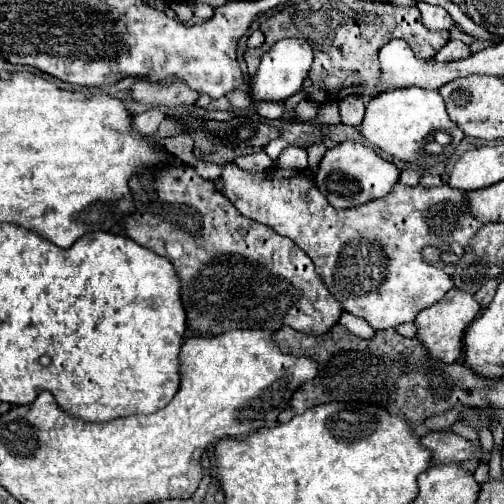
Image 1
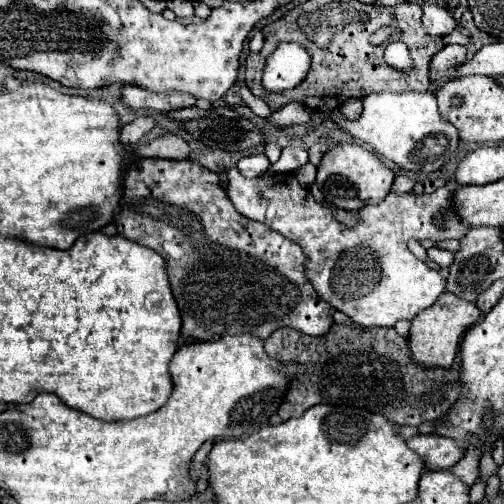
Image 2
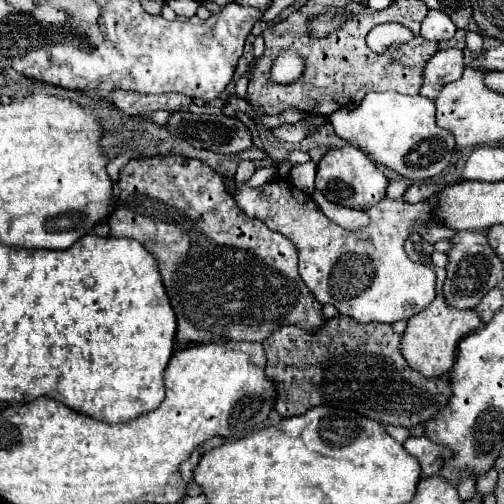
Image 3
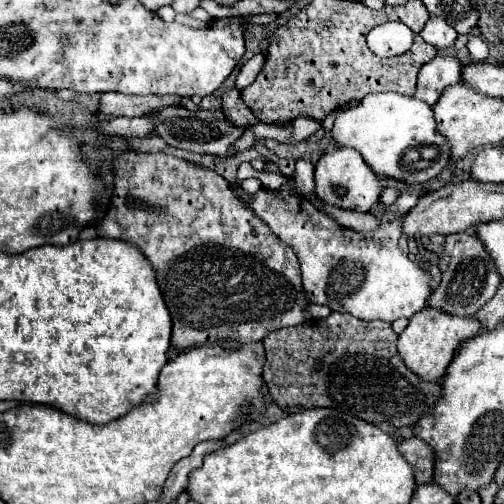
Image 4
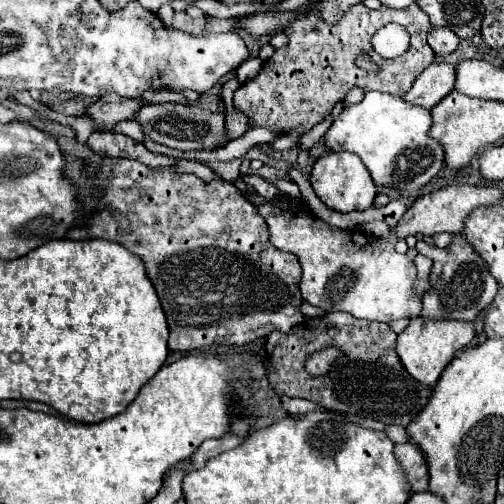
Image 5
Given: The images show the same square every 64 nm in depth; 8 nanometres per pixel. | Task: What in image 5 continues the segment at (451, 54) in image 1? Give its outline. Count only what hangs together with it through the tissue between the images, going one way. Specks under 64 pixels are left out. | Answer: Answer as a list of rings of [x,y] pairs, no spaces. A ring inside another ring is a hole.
[[[430,64],[412,84],[412,88],[402,96],[412,106],[422,106],[430,110],[436,102],[446,98],[454,90],[454,66],[452,64]]]

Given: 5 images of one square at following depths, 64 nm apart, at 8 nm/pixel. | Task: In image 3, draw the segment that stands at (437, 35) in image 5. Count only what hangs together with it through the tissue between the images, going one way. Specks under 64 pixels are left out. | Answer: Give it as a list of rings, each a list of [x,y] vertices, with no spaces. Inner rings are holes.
[[[434,10],[428,12],[420,28],[420,36],[432,42],[452,40],[454,34],[456,34],[456,26],[452,24],[452,20],[448,20],[448,16],[444,16],[442,12],[434,12]]]

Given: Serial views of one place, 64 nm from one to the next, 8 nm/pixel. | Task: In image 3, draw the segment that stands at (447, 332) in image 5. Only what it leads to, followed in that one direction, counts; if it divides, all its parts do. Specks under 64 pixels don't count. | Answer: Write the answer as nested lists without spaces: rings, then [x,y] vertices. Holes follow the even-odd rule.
[[[436,296],[436,300],[428,308],[424,308],[422,312],[408,320],[408,328],[404,330],[400,340],[400,352],[404,354],[406,362],[412,364],[412,368],[422,376],[448,374],[450,368],[454,366],[458,342],[464,336],[472,334],[480,324],[482,322],[474,310],[456,312],[454,308],[448,308],[448,304],[444,304],[442,296]]]

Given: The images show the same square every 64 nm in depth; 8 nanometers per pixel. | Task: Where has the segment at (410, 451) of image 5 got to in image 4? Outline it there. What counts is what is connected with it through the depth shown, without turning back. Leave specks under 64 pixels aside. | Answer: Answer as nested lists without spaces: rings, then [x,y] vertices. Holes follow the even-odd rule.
[[[408,438],[398,444],[398,452],[410,462],[414,468],[416,484],[428,484],[432,480],[434,470],[434,452],[420,438]]]

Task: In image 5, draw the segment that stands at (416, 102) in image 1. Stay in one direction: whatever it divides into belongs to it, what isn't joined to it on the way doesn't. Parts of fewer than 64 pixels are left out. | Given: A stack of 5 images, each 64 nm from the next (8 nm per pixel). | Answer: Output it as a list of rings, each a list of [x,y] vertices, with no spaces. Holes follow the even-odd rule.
[[[366,92],[364,100],[346,106],[324,134],[324,144],[332,152],[354,152],[366,164],[378,188],[396,188],[400,192],[416,192],[426,186],[444,164],[444,150],[428,136],[430,112],[412,108],[402,98],[382,92]]]

